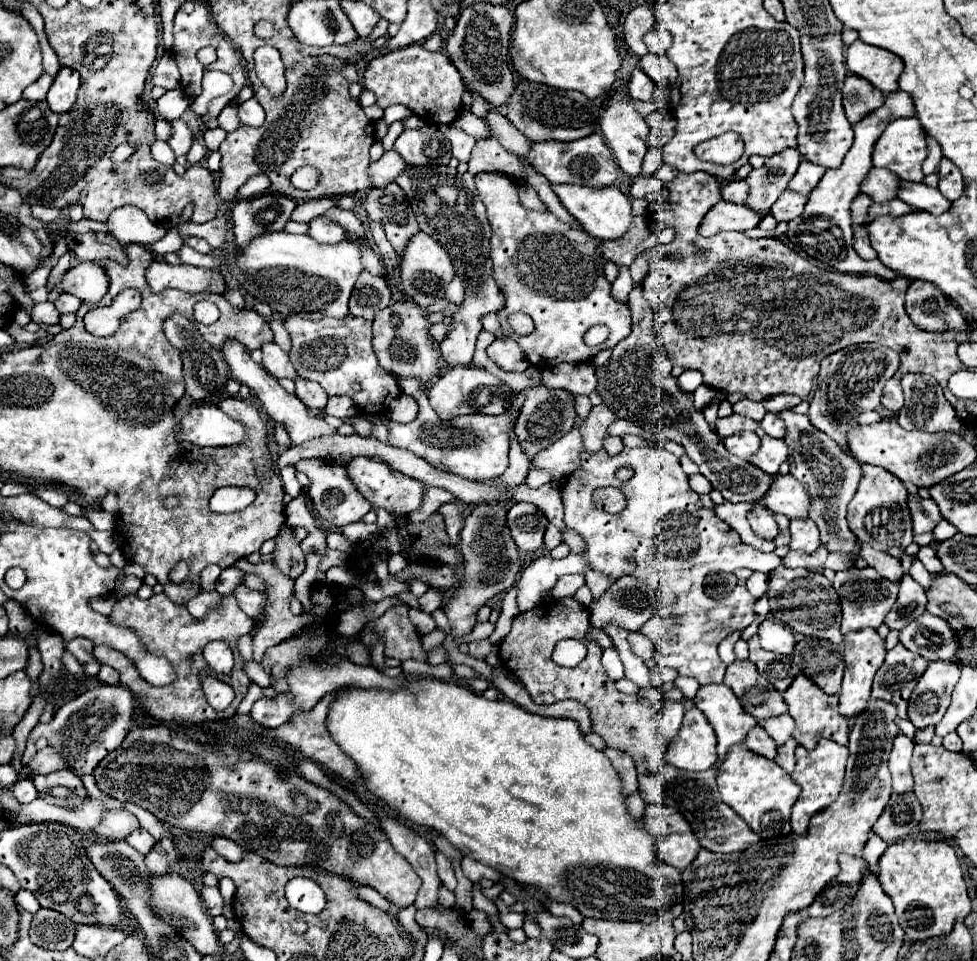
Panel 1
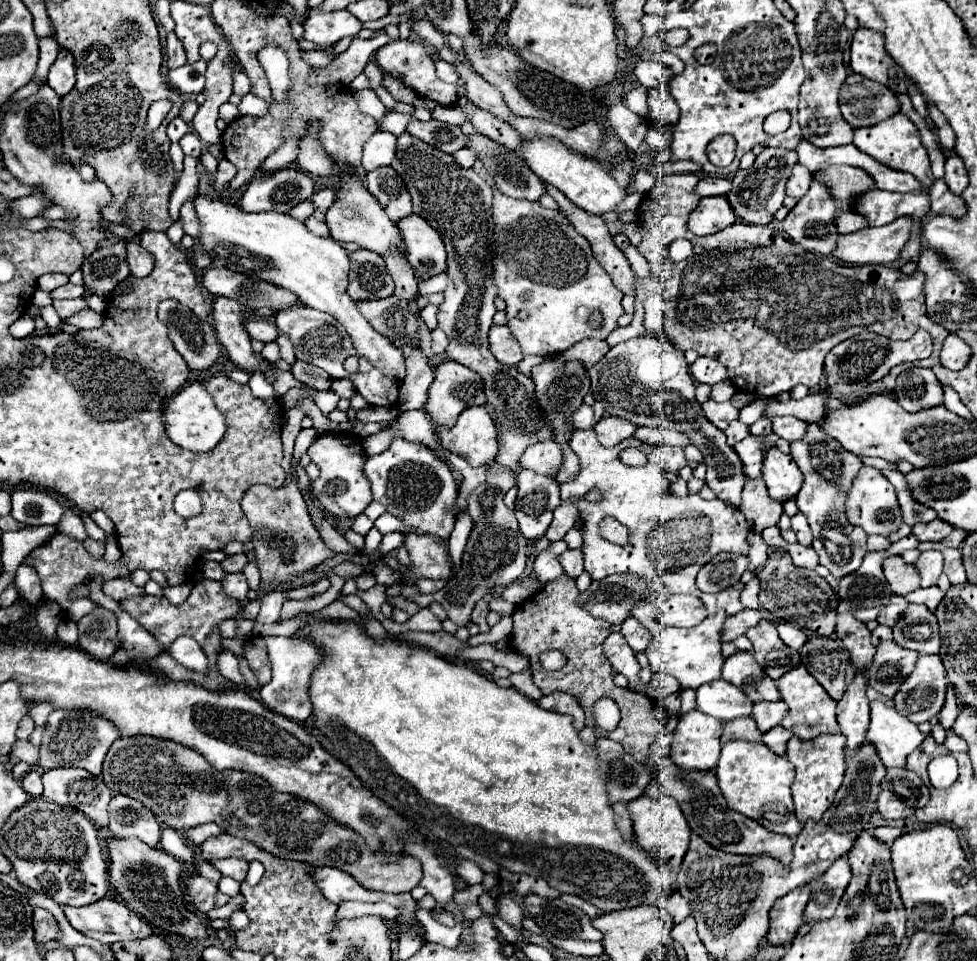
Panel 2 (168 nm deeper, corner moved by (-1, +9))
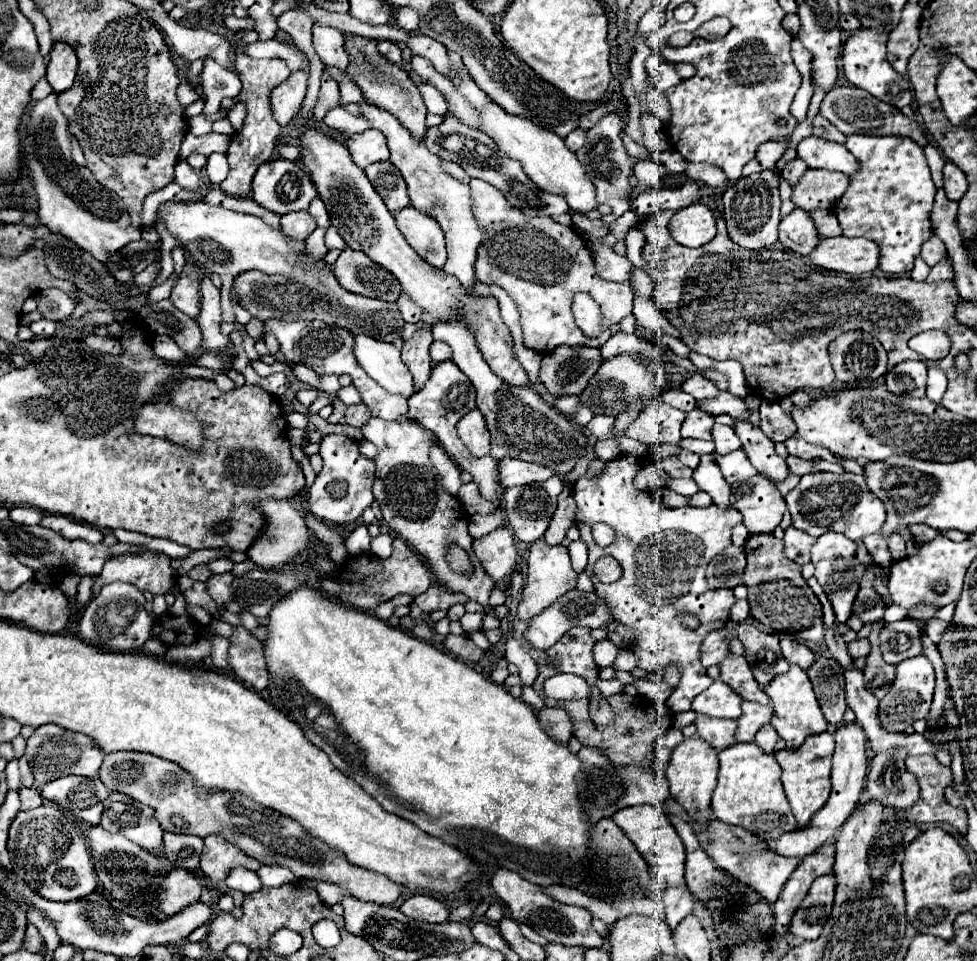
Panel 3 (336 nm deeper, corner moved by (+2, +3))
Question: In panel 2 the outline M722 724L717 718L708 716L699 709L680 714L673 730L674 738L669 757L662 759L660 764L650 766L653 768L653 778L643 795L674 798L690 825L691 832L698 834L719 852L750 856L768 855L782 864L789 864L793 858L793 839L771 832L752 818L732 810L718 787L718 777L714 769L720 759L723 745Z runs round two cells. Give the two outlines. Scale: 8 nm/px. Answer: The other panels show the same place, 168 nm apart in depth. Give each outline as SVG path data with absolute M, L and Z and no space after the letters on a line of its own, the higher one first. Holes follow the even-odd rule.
M699 709L680 714L673 730L669 757L683 769L714 770L723 745L722 724Z
M665 757L660 764L654 764L650 768L653 768L653 778L643 795L674 798L690 825L691 832L698 834L719 852L750 856L768 855L782 864L791 862L793 839L771 832L752 818L747 818L744 814L732 810L718 787L718 777L713 769L705 771L683 769L672 761L672 757Z

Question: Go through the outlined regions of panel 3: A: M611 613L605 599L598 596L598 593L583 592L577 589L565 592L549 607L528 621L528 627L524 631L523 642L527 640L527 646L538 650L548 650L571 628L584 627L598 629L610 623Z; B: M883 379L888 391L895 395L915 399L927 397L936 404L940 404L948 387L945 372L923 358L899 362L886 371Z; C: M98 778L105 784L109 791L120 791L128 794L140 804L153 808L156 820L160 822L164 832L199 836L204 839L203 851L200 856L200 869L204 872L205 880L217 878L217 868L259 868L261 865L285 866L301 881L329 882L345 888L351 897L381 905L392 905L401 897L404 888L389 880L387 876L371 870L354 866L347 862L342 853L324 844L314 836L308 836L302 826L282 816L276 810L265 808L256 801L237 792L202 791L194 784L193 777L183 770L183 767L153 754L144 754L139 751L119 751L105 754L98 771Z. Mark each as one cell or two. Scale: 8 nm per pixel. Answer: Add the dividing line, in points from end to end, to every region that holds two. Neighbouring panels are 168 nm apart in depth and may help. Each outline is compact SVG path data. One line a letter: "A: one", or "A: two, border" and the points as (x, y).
A: one
B: two, border (929, 364), (925, 382), (926, 396)
C: two, border (203, 838), (212, 833), (220, 834), (262, 864)

